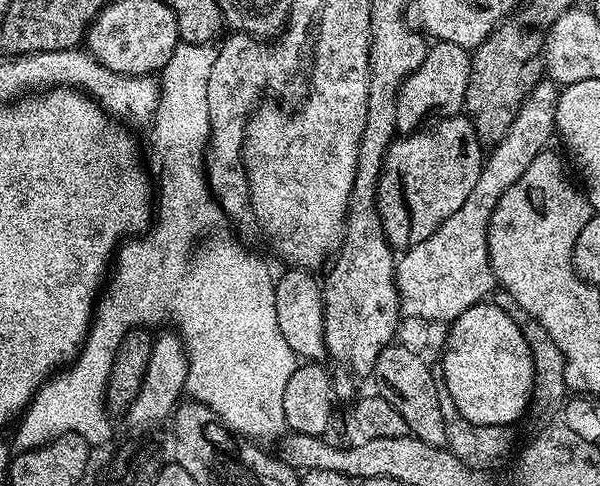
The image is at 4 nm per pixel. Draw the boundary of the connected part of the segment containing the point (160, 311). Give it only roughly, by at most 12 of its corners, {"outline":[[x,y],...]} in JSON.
{"outline":[[213,45],[160,71],[154,227],[102,318],[178,322],[185,393],[278,437],[296,357],[275,275],[210,193]]}

